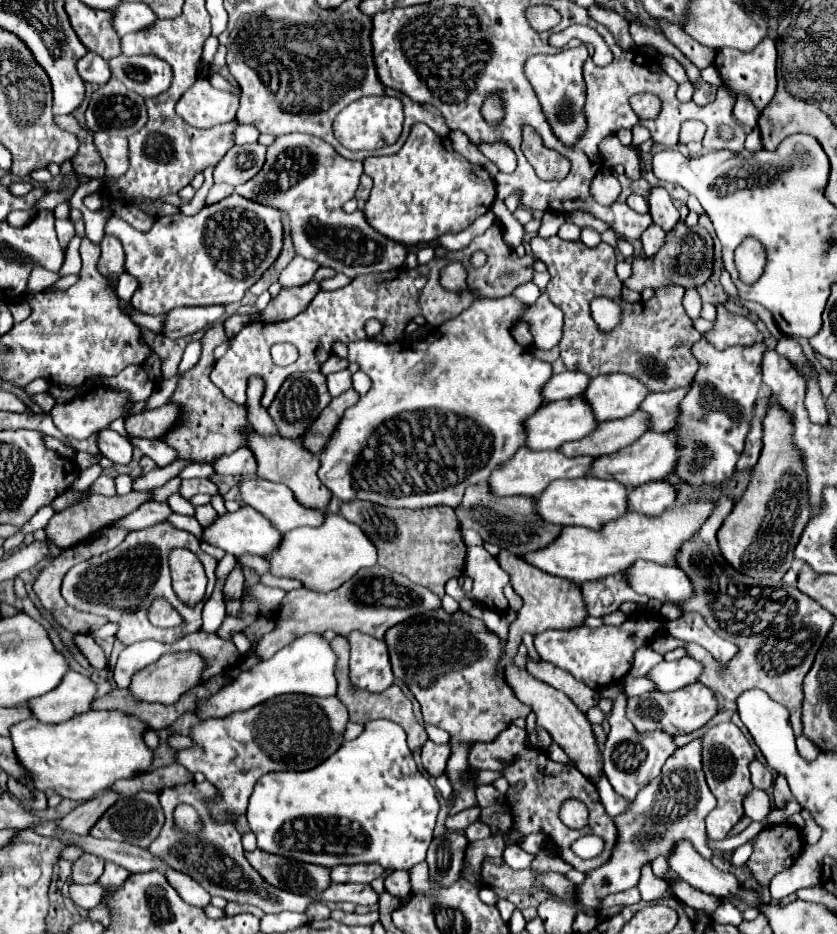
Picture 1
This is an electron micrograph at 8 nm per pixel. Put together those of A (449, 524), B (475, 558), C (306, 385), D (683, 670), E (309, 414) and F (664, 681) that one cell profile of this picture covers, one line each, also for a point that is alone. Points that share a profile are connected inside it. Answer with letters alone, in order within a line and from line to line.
A
B
C E
D F

